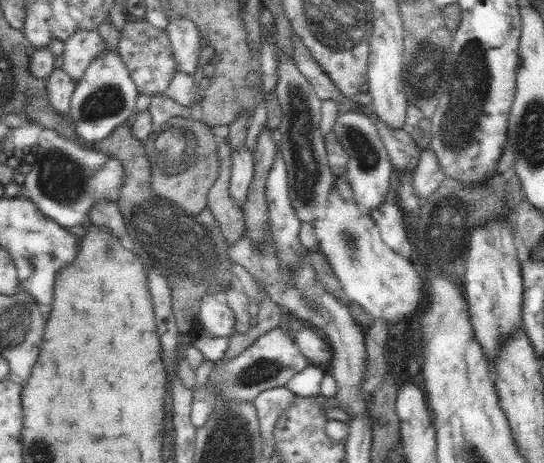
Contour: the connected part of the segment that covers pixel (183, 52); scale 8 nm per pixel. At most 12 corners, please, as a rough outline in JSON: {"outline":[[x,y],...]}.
{"outline":[[189,16],[167,33],[176,71],[193,76],[204,45]]}

